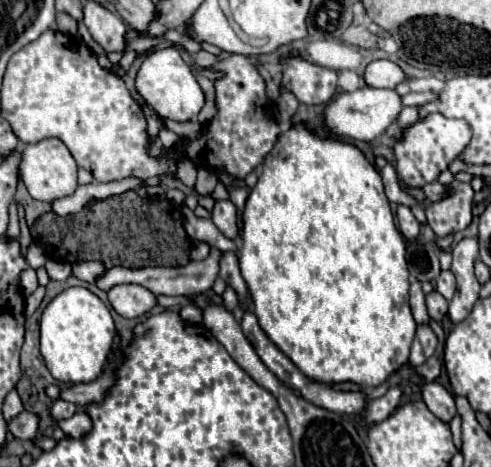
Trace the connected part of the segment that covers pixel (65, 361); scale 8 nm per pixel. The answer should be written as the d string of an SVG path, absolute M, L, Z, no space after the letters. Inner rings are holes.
M74 286L54 296L44 308L40 320L40 354L56 380L72 384L92 382L102 374L114 334L114 320L106 304L88 288Z

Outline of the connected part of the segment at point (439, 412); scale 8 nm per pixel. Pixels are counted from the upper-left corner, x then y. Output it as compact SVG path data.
M428 382L422 386L422 398L426 402L426 406L430 408L430 412L434 416L438 416L442 422L450 424L452 418L456 416L456 404L454 404L454 396L440 384L436 382Z

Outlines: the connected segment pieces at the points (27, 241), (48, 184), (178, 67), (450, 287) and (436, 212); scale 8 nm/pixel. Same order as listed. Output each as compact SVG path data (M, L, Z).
M19 203L18 215L20 225L20 238L18 238L18 242L20 242L20 250L22 250L22 256L26 256L26 252L28 252L28 246L32 244L32 236L30 236L30 230L28 230L28 226L26 226L24 208Z
M46 138L38 144L26 144L22 152L24 160L20 164L20 176L34 200L54 202L58 198L70 196L78 188L78 164L62 140Z
M176 48L156 50L144 58L136 74L136 90L146 100L146 104L152 106L162 118L170 118L176 122L188 122L204 106L204 92Z
M450 270L440 272L440 276L438 276L438 280L436 280L436 290L438 290L446 300L450 300L450 298L454 296L454 292L456 292L456 278L454 278L454 274L452 274Z
M468 182L456 184L452 196L432 204L426 204L426 218L428 226L436 232L436 236L444 238L448 234L464 230L472 220L472 204L474 204L474 190Z

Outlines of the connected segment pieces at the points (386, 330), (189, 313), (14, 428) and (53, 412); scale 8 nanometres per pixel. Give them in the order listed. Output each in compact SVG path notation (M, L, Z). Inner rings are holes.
M304 122L292 124L290 130L282 132L262 162L262 174L256 186L250 190L244 212L242 212L242 250L240 250L240 270L248 284L254 314L262 330L268 338L306 374L308 378L320 382L358 382L364 388L376 388L386 378L392 376L394 370L400 370L408 362L410 344L416 334L416 322L412 318L408 306L408 268L406 268L406 244L402 234L394 224L394 216L390 210L390 202L384 194L384 184L380 172L370 164L360 148L354 144L336 140L336 138L320 138L314 130L310 130Z
M193 304L182 307L179 314L186 323L198 324L202 321L202 311Z
M20 412L18 416L14 416L10 422L6 422L8 432L12 432L16 438L20 440L32 440L36 438L36 430L38 430L38 418L32 412Z
M54 400L52 406L50 406L50 416L54 422L58 420L64 420L64 418L70 418L74 412L76 412L76 404L72 402L66 402L66 400Z

